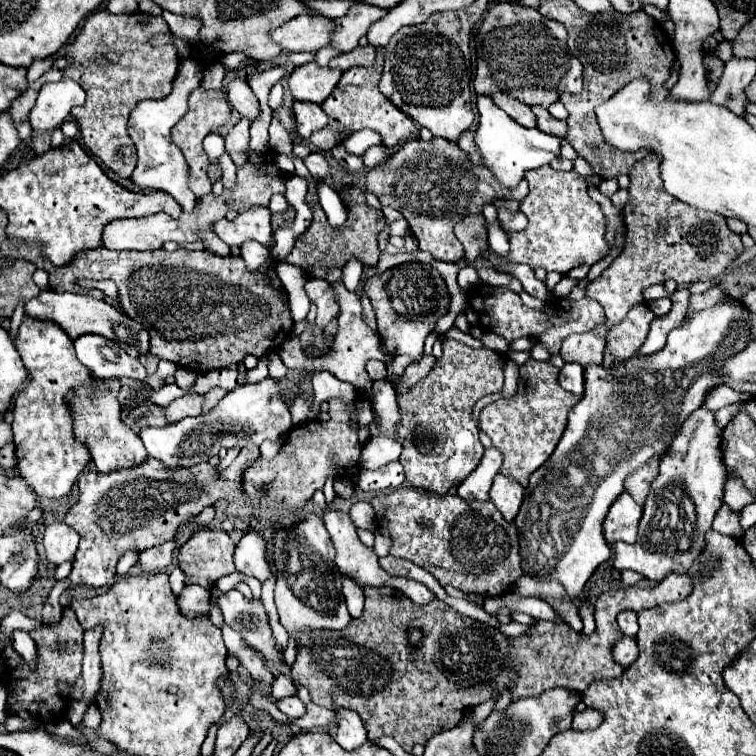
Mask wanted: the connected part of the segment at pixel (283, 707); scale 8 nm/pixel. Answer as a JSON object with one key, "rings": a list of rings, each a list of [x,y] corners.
{"rings":[[[286,697],[286,699],[282,699],[278,703],[278,709],[282,713],[286,713],[288,717],[292,717],[292,719],[298,719],[298,717],[306,715],[306,705],[298,697]]]}

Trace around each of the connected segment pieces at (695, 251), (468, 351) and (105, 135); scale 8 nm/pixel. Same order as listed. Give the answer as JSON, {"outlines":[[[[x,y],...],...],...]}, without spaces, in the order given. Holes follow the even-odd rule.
{"outlines":[[[[648,153],[648,157],[636,161],[632,167],[632,173],[628,175],[630,199],[622,209],[626,225],[624,249],[586,289],[588,297],[602,303],[610,327],[622,321],[632,305],[644,301],[642,289],[648,285],[666,283],[668,279],[674,279],[678,285],[714,279],[744,249],[740,235],[728,229],[724,217],[684,205],[680,199],[672,199],[672,195],[662,187],[658,167],[660,157],[656,153]],[[660,221],[664,227],[660,227]]],[[[444,339],[444,355],[436,361],[434,369],[406,395],[398,397],[402,415],[398,439],[404,445],[400,463],[405,480],[413,487],[443,495],[456,481],[462,482],[478,467],[482,445],[478,425],[470,413],[482,395],[500,391],[500,385],[504,385],[504,361],[506,355],[502,353],[472,349],[456,339]]],[[[104,9],[86,19],[82,31],[66,49],[74,59],[74,65],[64,71],[64,77],[74,79],[86,91],[86,103],[72,109],[72,117],[80,125],[82,141],[120,177],[130,177],[136,169],[136,145],[126,131],[128,115],[138,101],[160,99],[171,93],[180,64],[172,43],[152,45],[150,39],[156,33],[170,33],[162,17],[142,11],[132,15],[114,15]],[[104,59],[110,63],[104,65]]]]}

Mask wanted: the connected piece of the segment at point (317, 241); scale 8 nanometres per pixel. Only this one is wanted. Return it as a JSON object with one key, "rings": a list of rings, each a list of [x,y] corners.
{"rings":[[[350,189],[348,193],[342,193],[342,199],[348,207],[348,221],[342,229],[342,233],[332,231],[332,227],[326,221],[326,215],[322,211],[322,207],[316,207],[312,203],[312,197],[308,195],[308,203],[314,211],[314,219],[312,225],[308,227],[308,231],[304,235],[298,237],[292,253],[286,257],[288,263],[306,269],[308,275],[312,277],[320,277],[326,279],[328,283],[336,283],[342,281],[342,267],[350,257],[356,257],[358,261],[364,263],[364,267],[376,267],[378,265],[378,257],[380,257],[380,249],[378,249],[378,235],[380,231],[384,231],[386,227],[386,217],[382,215],[382,211],[372,209],[364,195],[360,193],[360,189]]]}

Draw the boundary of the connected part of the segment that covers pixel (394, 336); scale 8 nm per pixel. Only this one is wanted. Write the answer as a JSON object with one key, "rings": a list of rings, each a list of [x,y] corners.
{"rings":[[[402,263],[378,277],[370,277],[364,285],[378,321],[378,333],[392,357],[408,355],[412,363],[424,357],[424,339],[434,323],[448,313],[450,293],[432,263]]]}

